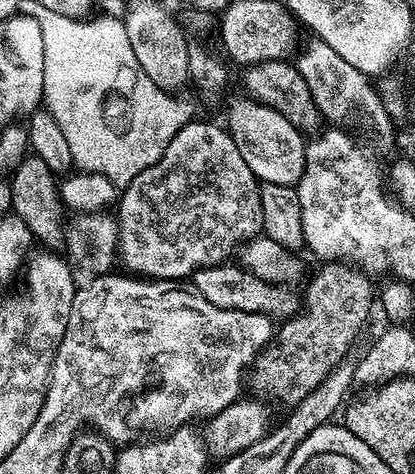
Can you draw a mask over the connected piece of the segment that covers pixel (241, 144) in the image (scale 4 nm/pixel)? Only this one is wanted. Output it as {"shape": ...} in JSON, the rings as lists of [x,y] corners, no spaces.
{"shape":[[[251,98],[243,99],[231,106],[226,122],[238,151],[261,183],[295,187],[305,166],[305,135],[275,109]]]}

